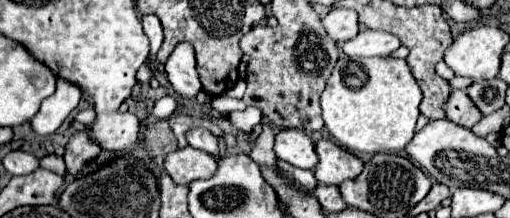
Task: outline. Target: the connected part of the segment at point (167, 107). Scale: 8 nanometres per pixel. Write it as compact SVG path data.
M163 96L161 100L157 100L157 104L155 104L155 108L151 110L151 114L157 116L157 118L167 118L167 116L171 116L175 110L177 110L177 100L175 100L173 96Z

